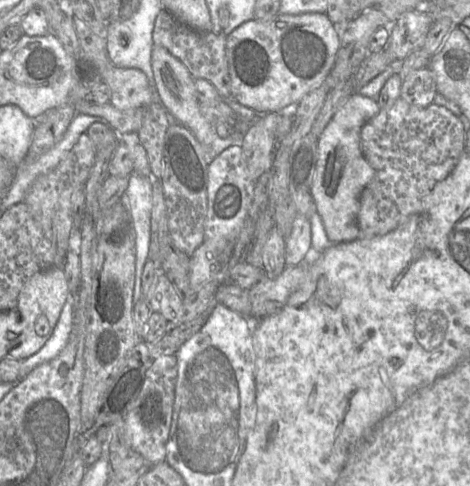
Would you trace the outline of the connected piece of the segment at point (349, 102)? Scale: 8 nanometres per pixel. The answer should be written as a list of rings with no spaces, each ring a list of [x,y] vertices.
[[[353,93],[333,115],[318,138],[318,158],[312,184],[312,195],[326,234],[333,244],[359,239],[358,212],[364,188],[375,176],[375,170],[361,149],[362,126],[380,111],[375,99]]]

